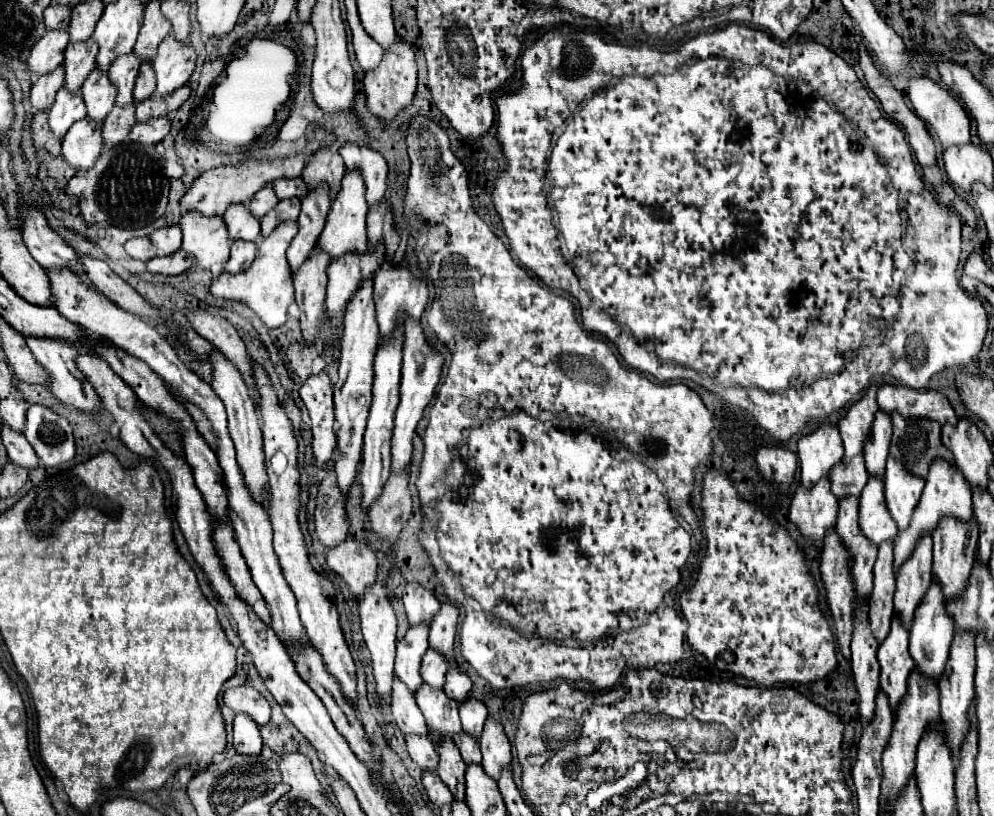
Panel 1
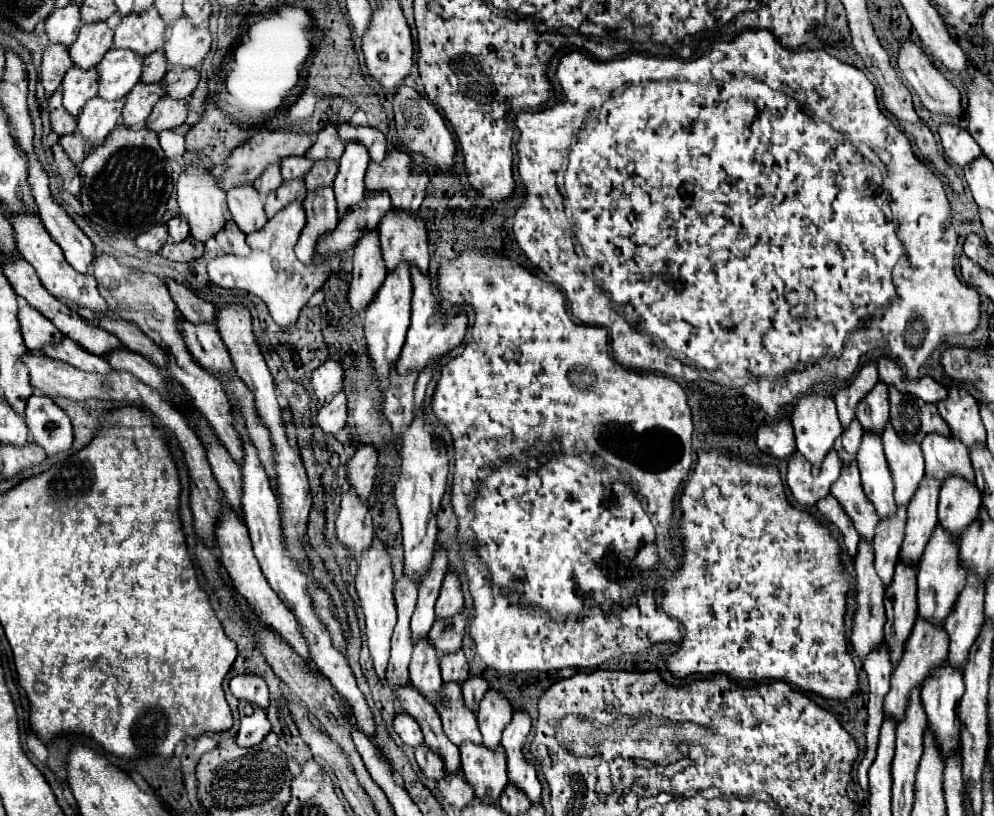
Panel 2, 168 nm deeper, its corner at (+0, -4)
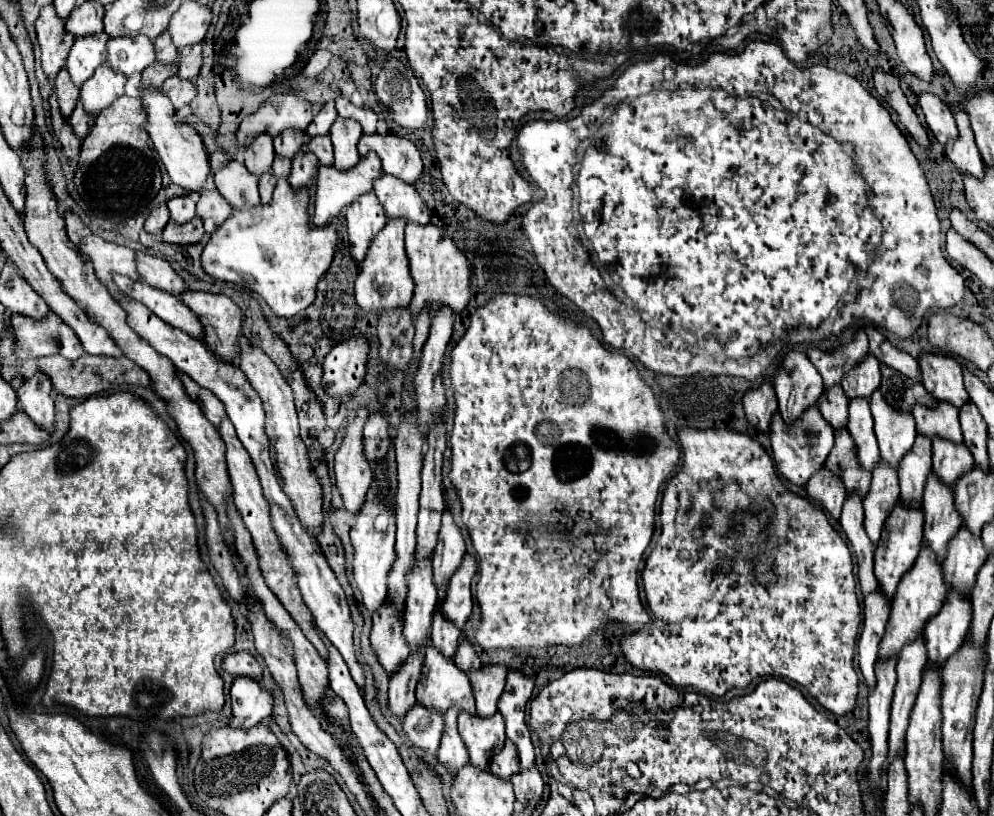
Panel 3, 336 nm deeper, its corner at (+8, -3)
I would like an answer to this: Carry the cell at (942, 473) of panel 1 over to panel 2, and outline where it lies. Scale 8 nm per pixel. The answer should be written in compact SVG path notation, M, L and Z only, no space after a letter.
M928 434L922 440L922 452L926 460L926 474L946 480L950 474L960 474L974 482L974 470L970 462L968 448L954 436Z

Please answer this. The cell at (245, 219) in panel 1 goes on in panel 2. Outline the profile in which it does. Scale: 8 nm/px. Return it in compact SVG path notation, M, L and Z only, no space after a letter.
M248 182L228 190L228 210L238 228L246 234L260 230L268 220L262 194Z

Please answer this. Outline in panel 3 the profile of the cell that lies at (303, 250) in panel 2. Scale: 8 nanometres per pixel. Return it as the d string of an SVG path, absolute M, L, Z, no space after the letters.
M298 153L292 161L292 173L288 177L288 183L294 191L308 189L312 185L312 179L318 175L318 159L312 153Z

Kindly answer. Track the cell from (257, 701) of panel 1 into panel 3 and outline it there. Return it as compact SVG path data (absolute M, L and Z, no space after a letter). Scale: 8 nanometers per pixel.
M250 653L226 655L226 659L222 661L222 669L226 673L230 673L234 679L236 677L250 677L254 681L262 679L262 667L258 665L258 661Z

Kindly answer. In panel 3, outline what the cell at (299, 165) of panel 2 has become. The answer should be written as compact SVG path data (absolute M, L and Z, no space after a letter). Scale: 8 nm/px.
M286 129L282 135L274 137L274 151L276 155L280 157L286 157L286 159L294 159L296 153L300 151L300 147L310 141L306 139L306 133L304 131L296 131L296 129Z

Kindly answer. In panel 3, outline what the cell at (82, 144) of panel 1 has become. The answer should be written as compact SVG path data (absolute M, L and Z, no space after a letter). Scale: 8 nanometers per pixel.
M108 63L100 65L94 71L94 77L86 81L80 89L80 103L84 105L86 113L98 115L102 109L110 107L118 97L124 95L126 77L122 73L116 73L110 69Z

